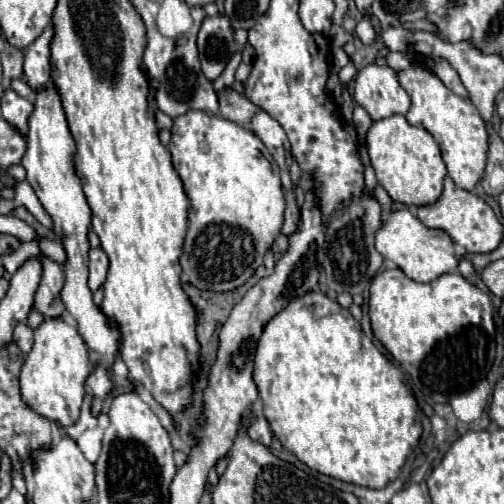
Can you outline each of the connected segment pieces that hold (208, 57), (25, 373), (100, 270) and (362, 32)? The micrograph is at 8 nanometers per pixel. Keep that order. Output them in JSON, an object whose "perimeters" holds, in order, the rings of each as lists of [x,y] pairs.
{"perimeters":[[[[223,13],[217,17],[207,17],[199,29],[199,61],[205,77],[209,81],[217,79],[229,57],[237,51],[237,43],[233,39],[233,27]]],[[[49,317],[33,331],[33,349],[21,369],[19,381],[23,401],[47,419],[61,425],[71,425],[79,417],[79,409],[85,397],[83,381],[89,373],[89,351],[77,329],[69,325],[63,317]]],[[[101,247],[91,249],[89,251],[89,289],[97,291],[105,277],[107,277],[107,269],[109,269],[109,259],[105,255],[105,251]]],[[[363,15],[363,19],[357,23],[357,29],[355,29],[355,35],[363,41],[363,43],[373,43],[377,39],[377,33],[373,31],[371,23],[369,23],[369,17]]]]}

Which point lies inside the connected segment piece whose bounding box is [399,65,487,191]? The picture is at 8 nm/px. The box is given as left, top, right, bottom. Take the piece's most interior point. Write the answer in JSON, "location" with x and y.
{"location":[455,123]}

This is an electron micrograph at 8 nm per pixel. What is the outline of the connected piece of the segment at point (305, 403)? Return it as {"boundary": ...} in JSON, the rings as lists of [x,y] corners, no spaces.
{"boundary":[[[309,291],[289,301],[265,327],[257,341],[253,381],[263,401],[263,415],[273,435],[307,467],[345,483],[381,489],[397,479],[403,463],[421,437],[417,401],[403,381],[403,373],[373,345],[349,309],[325,293]]]}

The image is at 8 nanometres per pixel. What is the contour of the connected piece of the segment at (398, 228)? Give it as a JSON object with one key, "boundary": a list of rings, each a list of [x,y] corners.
{"boundary":[[[409,209],[393,211],[383,219],[383,227],[375,235],[375,247],[385,259],[397,263],[397,267],[407,277],[419,283],[429,283],[441,277],[443,273],[455,271],[459,265],[459,259],[455,257],[453,249],[453,239],[443,229],[425,227]]]}

